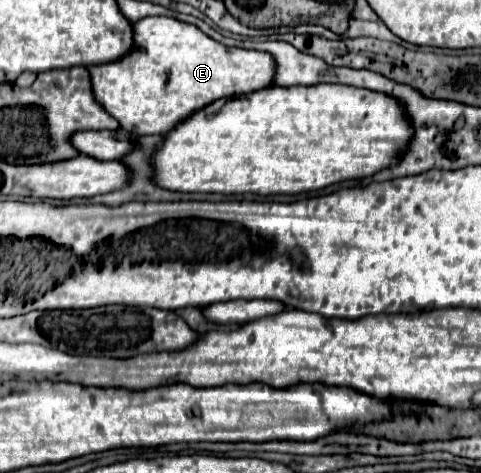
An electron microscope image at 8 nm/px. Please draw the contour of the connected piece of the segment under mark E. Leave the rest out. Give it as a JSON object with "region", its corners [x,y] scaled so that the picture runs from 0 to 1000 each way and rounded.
{"region":[[[347,34],[293,38],[285,47],[272,47],[272,59],[281,59],[281,97],[272,101],[272,114],[264,114],[264,123],[247,123],[247,131],[227,131],[222,140],[181,144],[193,173],[193,199],[202,203],[198,216],[206,216],[206,224],[214,224],[214,233],[222,233],[268,283],[343,288],[368,258],[439,220],[443,211],[518,199],[563,182],[572,131],[555,110],[472,101],[422,72],[410,55]]]}

